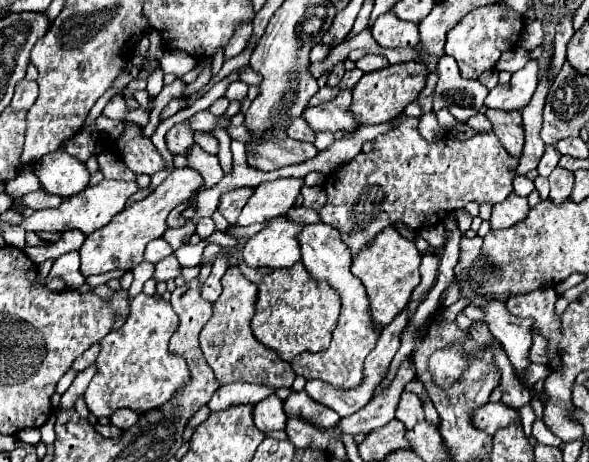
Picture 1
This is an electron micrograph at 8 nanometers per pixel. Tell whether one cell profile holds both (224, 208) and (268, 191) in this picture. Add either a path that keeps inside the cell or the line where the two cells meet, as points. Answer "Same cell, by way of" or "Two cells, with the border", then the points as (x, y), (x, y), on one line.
Two cells, with the border (236, 225), (243, 207), (254, 193), (254, 188)

